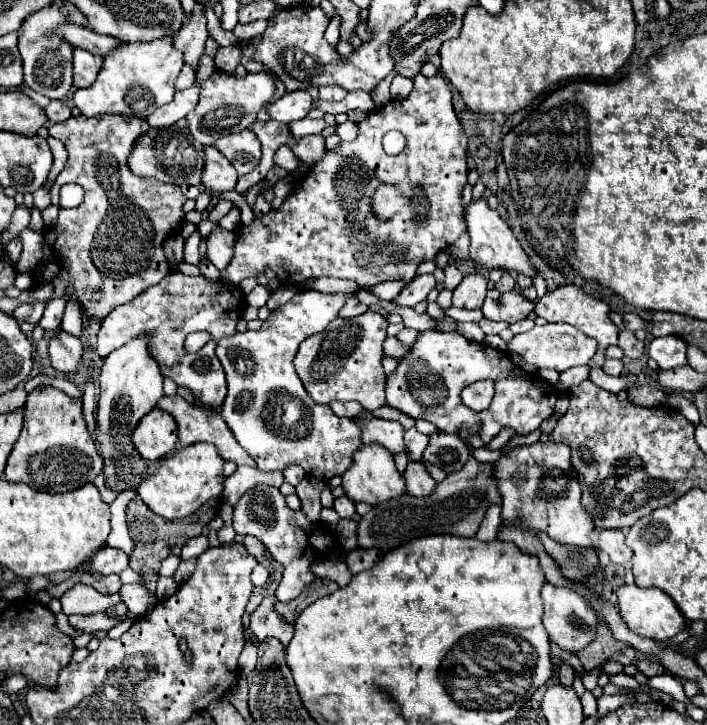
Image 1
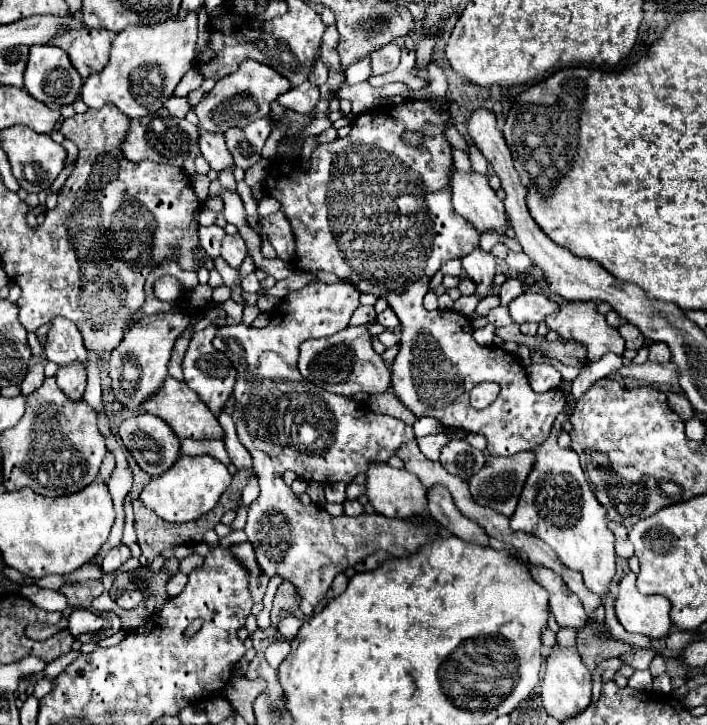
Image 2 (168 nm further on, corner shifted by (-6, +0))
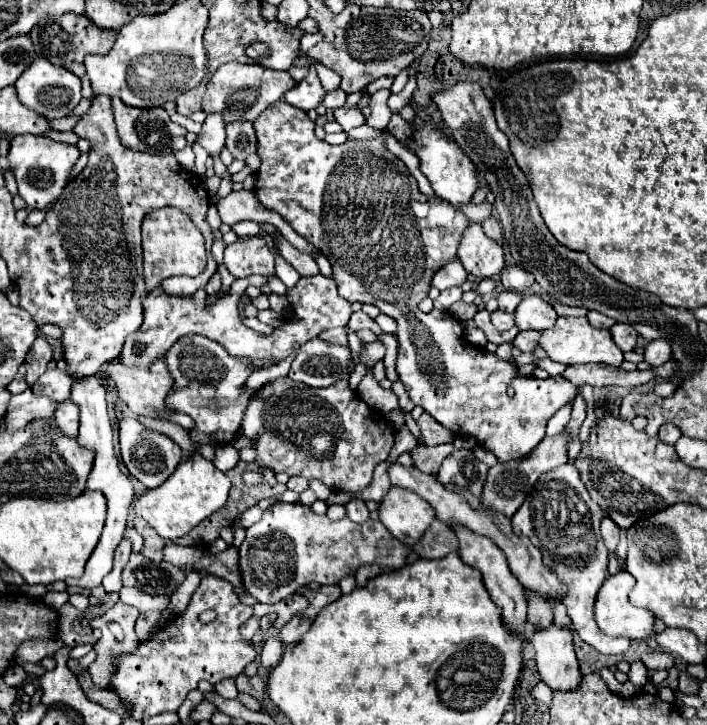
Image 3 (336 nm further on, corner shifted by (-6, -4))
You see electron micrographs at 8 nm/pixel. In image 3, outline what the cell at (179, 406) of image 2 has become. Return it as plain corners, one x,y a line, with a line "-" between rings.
116,357
106,363
106,377
114,381
118,397
128,405
132,413
144,417
158,417
158,411
168,411
166,397
172,389
172,377
166,369
164,359
158,357
158,361
152,361
148,367
126,367
122,365
122,357

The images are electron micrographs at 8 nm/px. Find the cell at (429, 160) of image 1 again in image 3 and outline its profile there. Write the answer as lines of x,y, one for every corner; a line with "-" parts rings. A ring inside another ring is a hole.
278,101
278,105
270,105
270,109
266,109
266,113
262,113
262,117
258,117
258,121
254,121
254,129
256,129
256,137
258,137
258,155
262,159
262,165
256,173
256,185
254,185
254,195
256,199
266,207
266,209
272,209
276,211
278,215
282,215
284,221
288,221
292,225
292,229
302,235
304,239
308,239
318,251
322,251
332,269
334,269
334,281
338,285
338,291
342,293
342,297
346,297
346,301
350,303
370,303
374,307
378,307
382,313
388,313
388,317
396,319
398,323
398,341
400,341
400,349
398,349
398,357
396,357
396,371
400,375
400,381
404,383
410,399
414,405
420,405
426,413
430,413
440,425
444,425
446,429
450,429
454,435
468,435
468,437
474,437
482,447
490,449
500,463
506,463
506,461
512,461
512,459
522,459
526,457
546,435
546,423
548,419
560,409
564,407
566,403
570,403
576,395
578,395
578,389
562,379
562,377
548,377
548,379
536,379
534,375
530,377
518,377
516,373
516,367
510,365
508,361
504,359
498,359
496,355
488,353
486,349
478,349
474,345
470,345
464,337
464,329
462,322
458,319
454,319
450,313
446,311
430,311
430,313
422,313
418,309
418,301
422,301
422,297
428,295
430,291
430,281
434,277
434,273
448,261
456,259
456,249
460,245
460,239
462,239
462,233
464,229
468,227
468,217
462,215
458,209
454,209
454,205
450,205
448,201
442,201
438,197
434,197
432,201
420,193
418,185
416,185
416,179
410,175
408,167
398,159
394,157
388,149
386,149
386,133
380,135
380,139
374,139
374,141
356,141
356,139
348,139
346,143
342,145
330,145
326,141
320,141
316,135
314,135
314,121
308,119
306,111
302,109
296,109
294,105
286,105
286,101
-
508,387
514,389
514,397
508,395

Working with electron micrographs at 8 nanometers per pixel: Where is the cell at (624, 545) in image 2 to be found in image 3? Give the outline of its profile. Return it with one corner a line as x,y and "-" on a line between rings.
610,517
602,519
602,539
604,539
606,549
610,553
614,553
616,545
618,545
618,525
614,525
614,521
610,521

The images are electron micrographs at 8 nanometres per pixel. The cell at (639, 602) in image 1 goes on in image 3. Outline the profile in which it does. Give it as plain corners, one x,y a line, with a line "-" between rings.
620,571
616,575
606,577
606,581
602,583
598,595
596,595
596,603
594,603
594,617
598,627
612,637
628,637
628,639
648,639
652,637
652,625
654,625
654,615
646,609
634,607
628,599
630,589
634,587
634,577
628,571

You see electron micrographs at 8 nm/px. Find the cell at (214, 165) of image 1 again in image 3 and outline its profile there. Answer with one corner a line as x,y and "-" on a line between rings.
208,115
206,121
202,123
202,131
196,135
196,141
210,151
210,155
220,153
220,149
224,147
224,121
218,115

